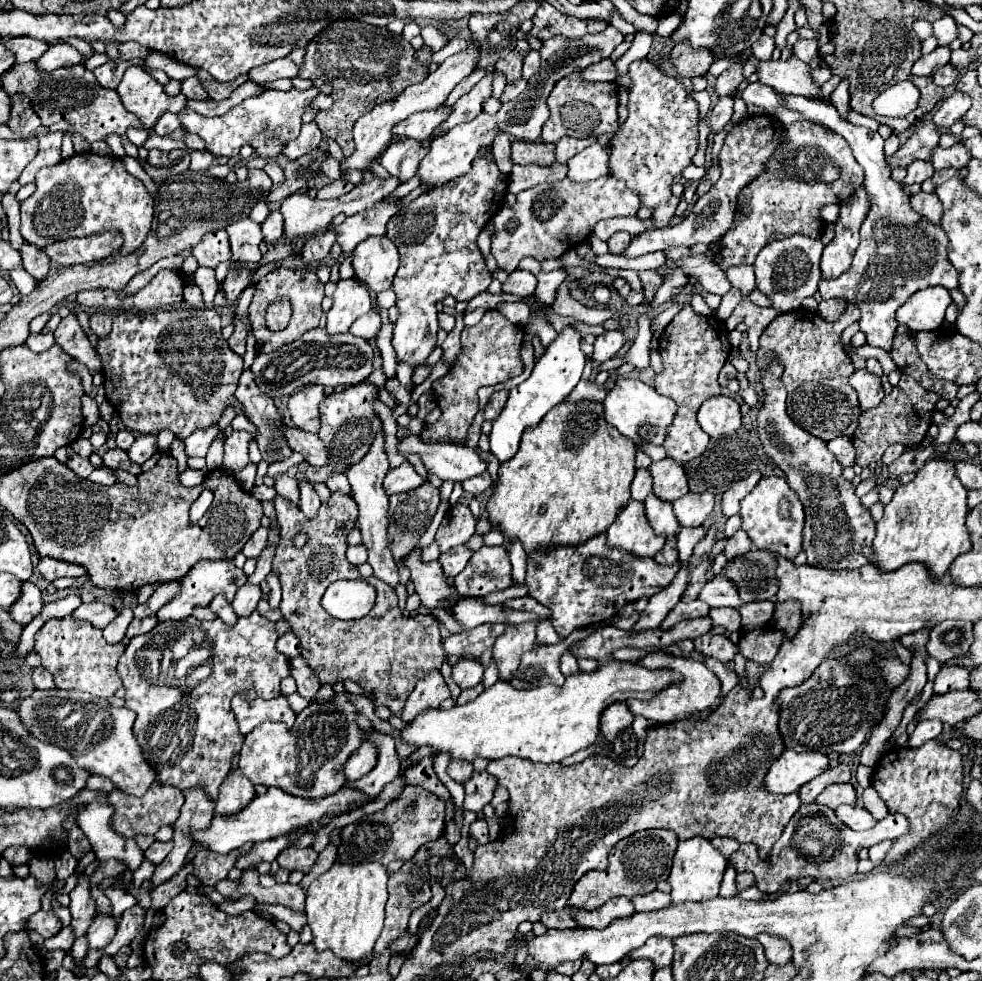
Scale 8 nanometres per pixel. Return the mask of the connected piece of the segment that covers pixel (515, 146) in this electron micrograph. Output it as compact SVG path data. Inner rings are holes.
M514 141L512 143L512 161L518 165L542 165L550 167L556 157L554 157L554 145L552 143L526 143L526 141Z

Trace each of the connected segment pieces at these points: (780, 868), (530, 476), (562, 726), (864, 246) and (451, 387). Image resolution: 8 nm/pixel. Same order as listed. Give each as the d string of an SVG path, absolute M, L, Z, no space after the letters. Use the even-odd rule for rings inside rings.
M812 803L800 805L798 813L790 819L782 837L774 843L770 851L770 861L762 861L758 857L758 849L754 845L740 845L740 849L730 855L728 863L734 865L736 873L748 871L756 879L756 887L764 893L774 893L786 879L798 879L802 875L810 875L816 881L822 879L850 879L856 875L854 865L858 863L856 853L864 847L872 847L884 839L896 839L908 831L908 819L904 815L888 815L878 821L872 831L852 831L838 821L832 809Z
M566 399L550 409L536 427L526 429L526 433L522 433L518 453L500 465L498 485L488 501L490 521L498 525L508 541L520 539L526 553L532 553L536 547L584 543L590 537L604 533L616 519L622 505L628 503L630 483L636 473L634 457L636 445L622 437L602 417L602 403L588 399L572 403Z
M616 659L602 663L592 673L572 673L562 687L544 685L526 691L514 689L508 681L496 681L464 707L456 705L448 711L428 709L402 731L402 739L418 747L430 745L438 751L450 751L452 757L464 761L474 761L474 757L492 761L514 755L540 763L560 763L564 757L594 745L600 735L600 715L608 705L628 699L650 699L680 681L682 675L672 669L652 671L640 663Z
M786 97L786 105L798 111L802 117L810 121L820 121L830 127L838 135L842 135L856 157L856 161L864 167L866 179L864 189L870 195L870 213L866 215L860 229L860 247L856 249L850 271L840 275L834 281L820 281L822 297L844 297L860 309L860 329L866 333L870 345L880 349L890 349L896 323L896 311L906 299L918 289L942 285L946 289L958 287L958 275L952 263L948 261L948 237L940 225L932 225L920 213L910 207L910 197L904 193L902 185L890 177L890 165L886 165L884 155L884 139L880 133L868 131L866 127L856 127L852 123L844 123L836 111L836 107L822 99L806 99L806 97Z
M496 309L486 311L482 321L474 327L466 327L462 331L462 351L450 371L432 383L432 391L436 395L436 403L442 411L440 419L434 425L424 425L424 439L452 439L462 443L466 439L468 427L478 413L478 389L484 385L498 385L522 373L524 365L520 361L520 347L524 339L524 329L510 323Z

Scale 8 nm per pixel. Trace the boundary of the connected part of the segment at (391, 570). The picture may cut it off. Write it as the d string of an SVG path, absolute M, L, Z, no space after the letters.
M378 433L370 451L354 467L350 467L346 471L346 475L352 485L352 497L360 507L358 529L362 531L362 543L368 549L368 563L374 569L374 577L382 579L390 587L396 587L400 583L400 579L398 579L398 567L396 567L394 557L388 549L388 525L390 525L388 523L388 495L382 487L386 473L388 473L388 459L384 453L384 437L382 437L382 433Z

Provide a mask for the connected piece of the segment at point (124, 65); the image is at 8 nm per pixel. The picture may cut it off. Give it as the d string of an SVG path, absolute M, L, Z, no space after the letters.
M132 59L130 61L108 61L108 63L104 63L102 67L98 67L98 69L94 69L92 73L94 73L94 77L96 77L96 81L102 85L102 87L108 87L108 89L116 89L118 87L118 83L120 83L120 79L122 79L122 75L124 75L124 71L128 69L128 67L132 65L142 65L144 61L142 59Z

